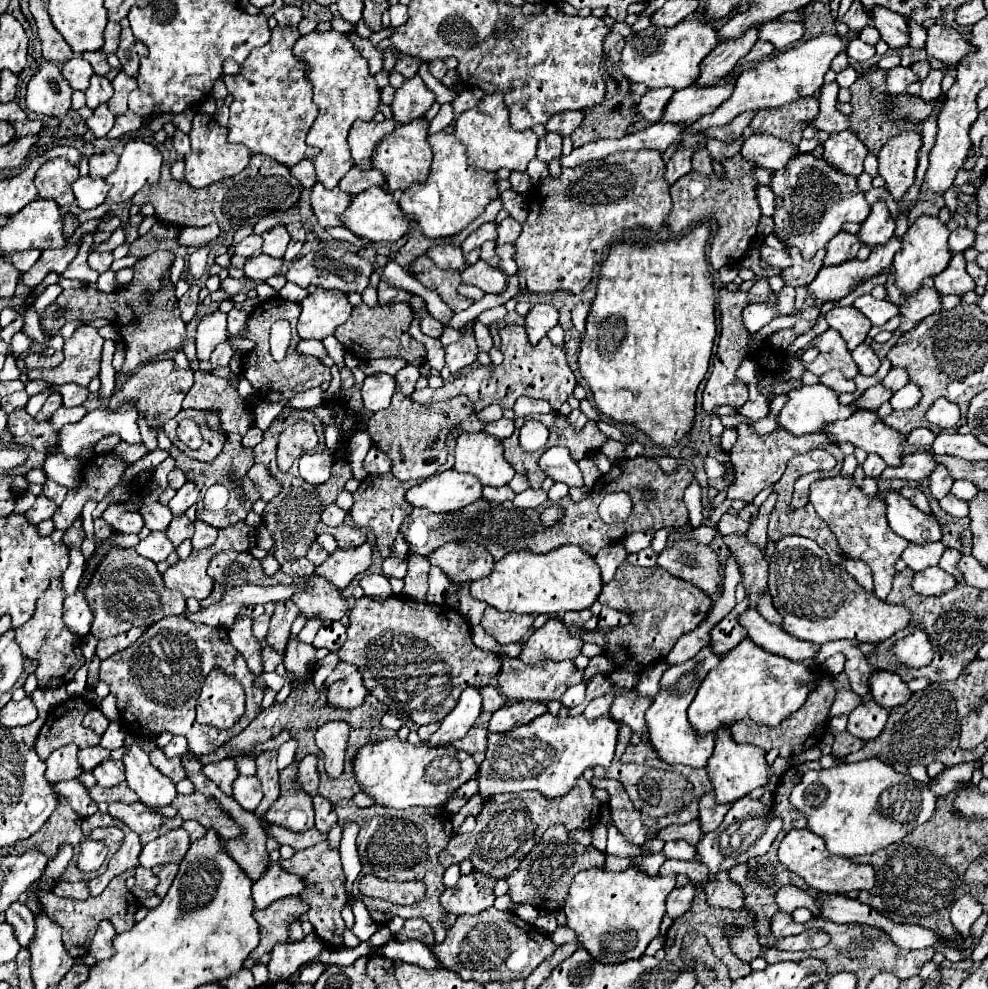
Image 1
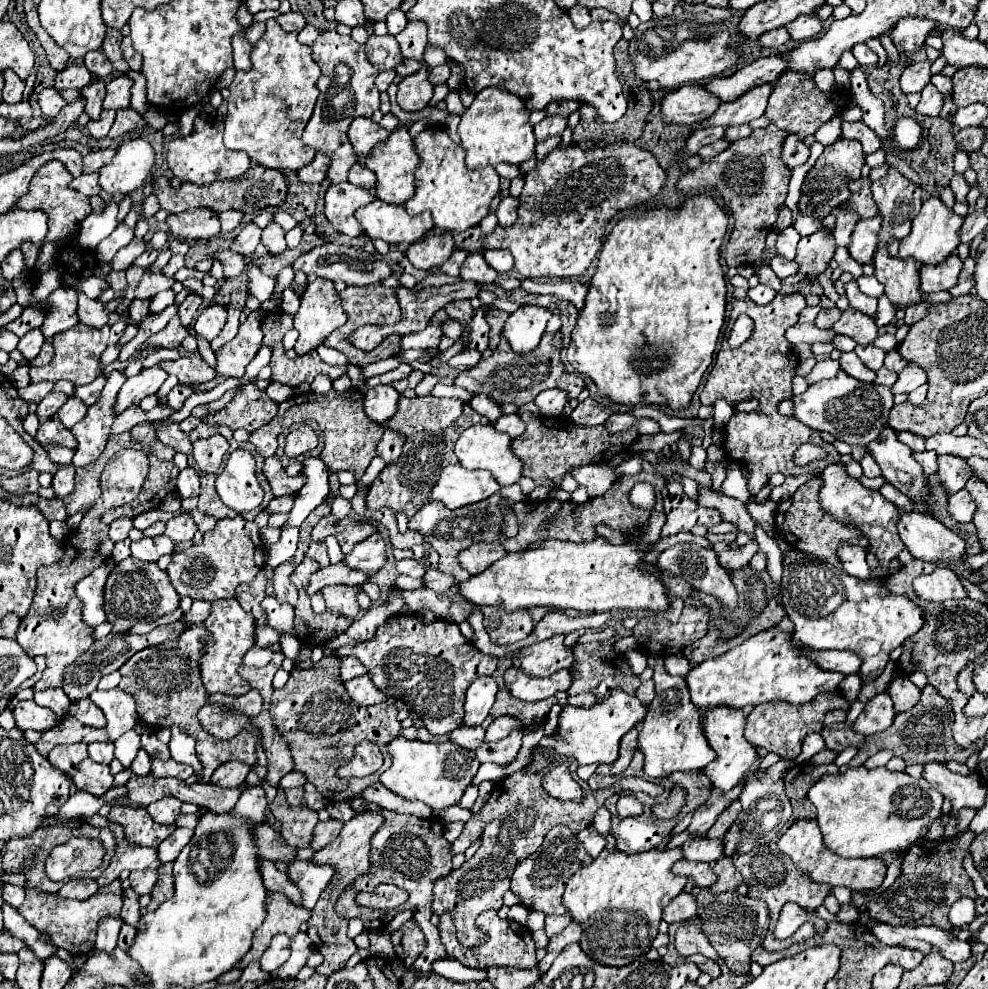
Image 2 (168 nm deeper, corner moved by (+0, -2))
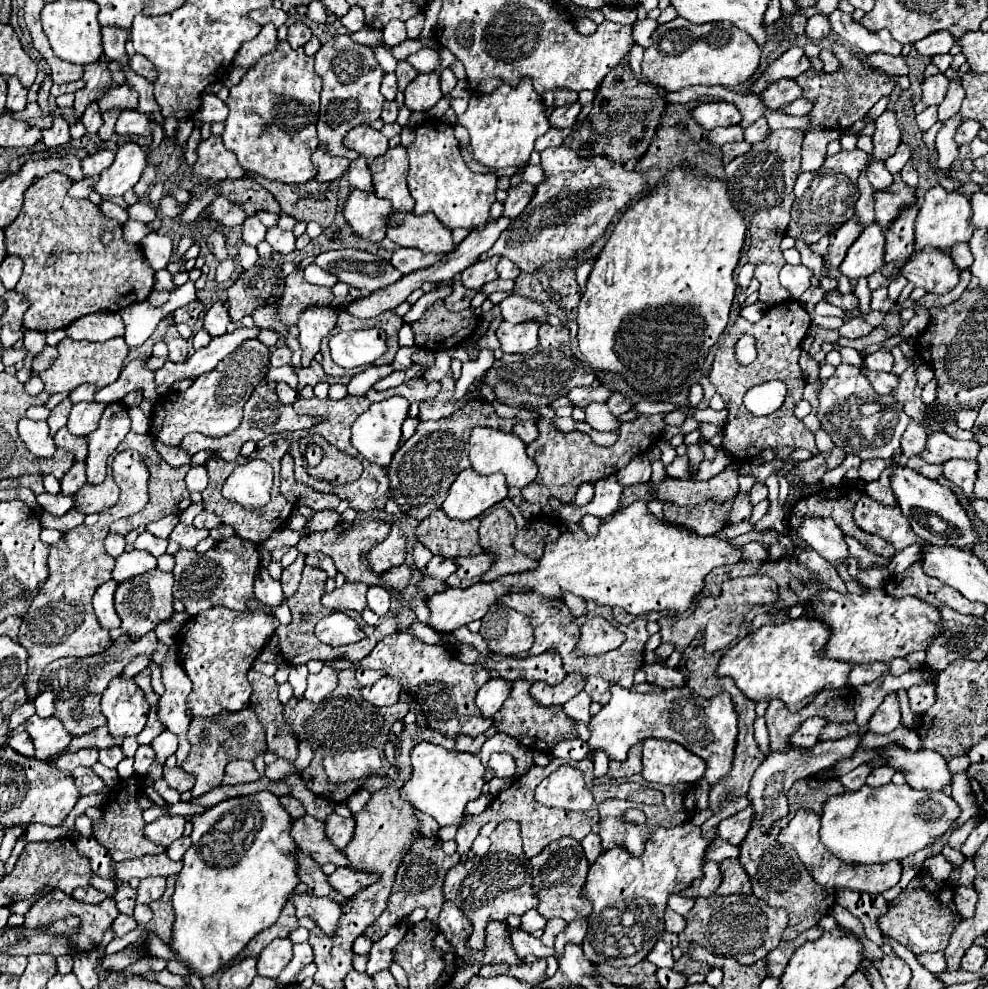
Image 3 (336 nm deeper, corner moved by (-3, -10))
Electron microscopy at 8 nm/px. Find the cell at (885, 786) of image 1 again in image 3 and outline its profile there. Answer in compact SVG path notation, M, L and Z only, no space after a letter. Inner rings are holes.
M888 783L878 789L864 785L856 793L834 795L824 803L820 839L838 859L842 859L846 863L886 863L892 859L900 861L906 855L912 855L912 853L932 845L936 841L936 837L944 835L948 829L954 829L958 815L960 815L960 807L954 803L952 797L944 795L942 791L912 789L906 783L904 785Z

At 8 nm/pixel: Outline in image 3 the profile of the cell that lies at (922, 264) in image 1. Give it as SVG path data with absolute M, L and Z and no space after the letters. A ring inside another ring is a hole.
M942 185L932 187L926 191L924 201L920 205L920 213L916 217L916 251L932 245L936 249L950 249L954 243L966 243L972 237L972 207L968 197L960 195L958 191L946 191Z

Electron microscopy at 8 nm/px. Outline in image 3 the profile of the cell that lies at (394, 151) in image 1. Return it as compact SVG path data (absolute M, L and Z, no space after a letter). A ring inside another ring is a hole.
M402 145L384 153L384 165L378 173L372 175L376 197L388 199L394 211L412 211L414 199L406 187L408 159L406 149Z

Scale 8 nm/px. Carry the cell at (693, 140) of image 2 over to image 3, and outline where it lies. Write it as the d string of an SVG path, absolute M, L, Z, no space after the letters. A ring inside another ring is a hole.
M740 125L732 127L716 127L710 131L710 143L712 145L724 145L724 143L734 143L734 141L744 141L744 129Z

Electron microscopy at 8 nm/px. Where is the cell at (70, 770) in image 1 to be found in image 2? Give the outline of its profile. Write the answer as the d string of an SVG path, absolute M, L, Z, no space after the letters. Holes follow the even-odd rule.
M73 743L73 745L61 745L55 747L47 759L51 761L51 765L59 771L63 771L65 775L73 777L77 773L77 765L87 757L87 743Z

